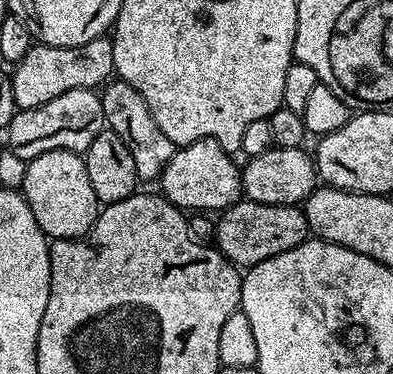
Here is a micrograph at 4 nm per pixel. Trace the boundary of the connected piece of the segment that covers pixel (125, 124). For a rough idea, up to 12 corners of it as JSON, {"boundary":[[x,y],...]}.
{"boundary":[[129,83],[102,86],[106,128],[139,181],[162,178],[176,146]]}

